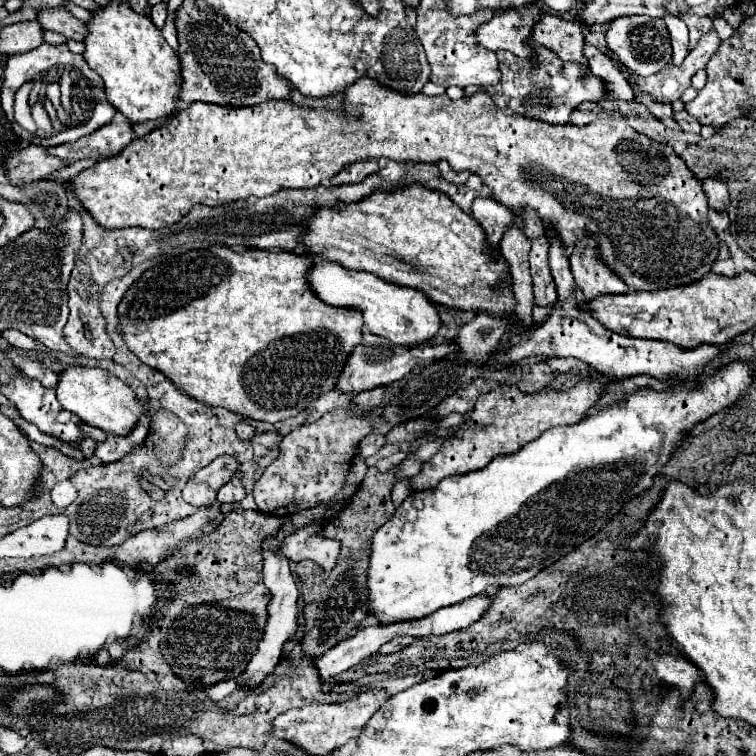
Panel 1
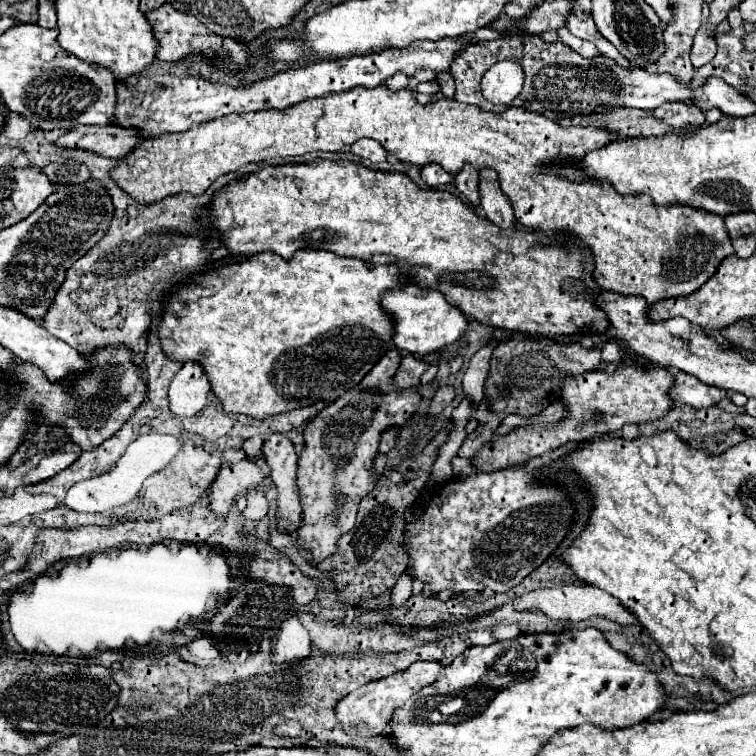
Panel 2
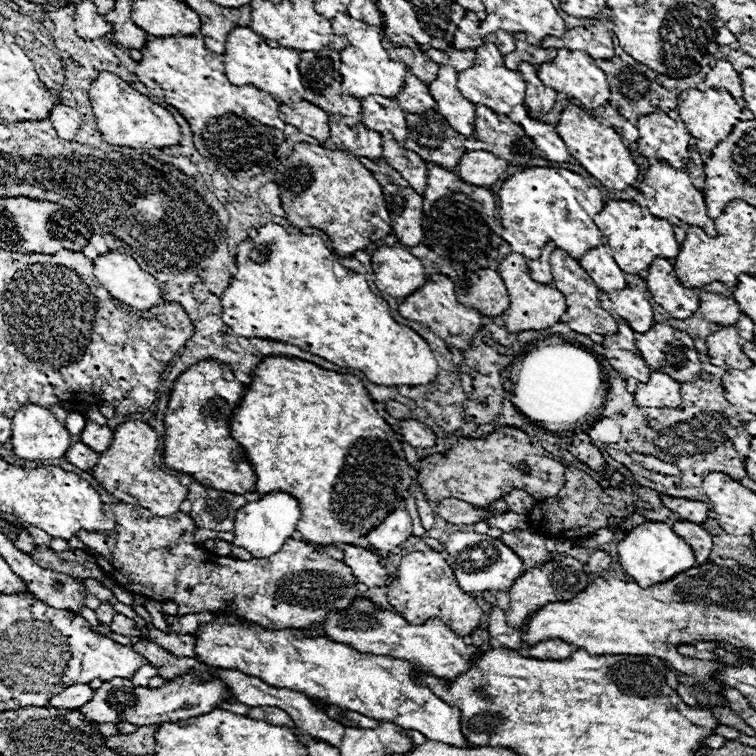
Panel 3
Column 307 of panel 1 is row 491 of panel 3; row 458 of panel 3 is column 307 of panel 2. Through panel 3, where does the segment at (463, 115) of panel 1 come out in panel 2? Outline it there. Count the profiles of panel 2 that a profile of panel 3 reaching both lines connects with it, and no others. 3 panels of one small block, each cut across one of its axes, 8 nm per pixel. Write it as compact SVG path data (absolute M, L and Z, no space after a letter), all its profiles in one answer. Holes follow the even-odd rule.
M356 86L354 90L346 90L346 92L340 92L340 94L326 94L326 96L320 96L320 98L308 98L308 100L302 100L290 108L284 108L284 110L262 110L262 112L248 112L248 114L228 114L224 118L216 118L212 122L202 122L200 126L194 126L192 130L186 130L184 134L162 134L160 138L144 138L136 144L136 148L118 162L118 166L114 166L114 170L110 170L110 178L126 192L130 194L136 202L140 204L152 204L152 202L158 202L166 196L174 196L174 194L180 194L180 192L188 192L188 194L204 194L210 184L218 178L218 176L224 176L224 174L230 174L230 172L238 172L242 166L246 164L252 164L252 162L262 162L262 160L270 160L270 158L276 158L276 156L302 156L302 154L308 154L308 152L350 152L350 146L360 140L360 138L372 138L372 140L378 140L382 144L384 150L392 152L398 156L400 162L410 162L414 166L426 166L426 164L440 164L446 172L450 174L458 174L466 164L470 164L474 170L484 170L484 168L492 168L496 170L498 174L498 182L500 182L500 188L506 192L506 196L510 198L510 204L514 208L514 214L516 214L516 220L528 228L534 228L534 230L542 230L546 236L554 236L554 234L564 234L564 236L576 236L584 246L588 246L592 250L592 256L594 256L594 278L598 282L600 288L604 290L612 290L612 292L620 292L620 294L626 294L626 296L644 296L648 304L652 302L658 302L658 300L666 300L666 298L674 298L674 296L688 296L692 292L696 292L712 274L714 270L718 268L718 264L734 254L734 248L730 244L730 238L728 238L728 232L724 228L724 220L718 216L718 214L712 214L712 212L706 212L706 210L696 210L696 208L690 208L690 206L682 206L682 204L672 204L672 206L654 206L652 198L648 196L642 196L642 194L618 194L608 180L596 180L596 178L582 178L582 180L570 180L570 178L564 178L564 176L558 176L558 174L548 174L548 172L542 172L540 166L544 164L560 164L560 162L570 162L570 164L576 164L584 158L584 154L588 150L596 150L596 148L604 148L606 142L614 140L616 136L608 130L602 130L602 128L594 128L594 126L570 126L570 128L562 128L558 122L554 120L548 120L544 118L542 114L536 114L536 112L528 112L524 108L518 108L518 106L510 106L506 112L486 112L482 108L476 108L476 106L470 106L470 104L460 104L456 100L440 100L440 102L434 102L434 104L428 104L428 106L422 106L416 102L414 98L414 92L410 88L402 88L398 92L392 92L388 90L386 86L376 86L376 88L362 88L362 86Z

